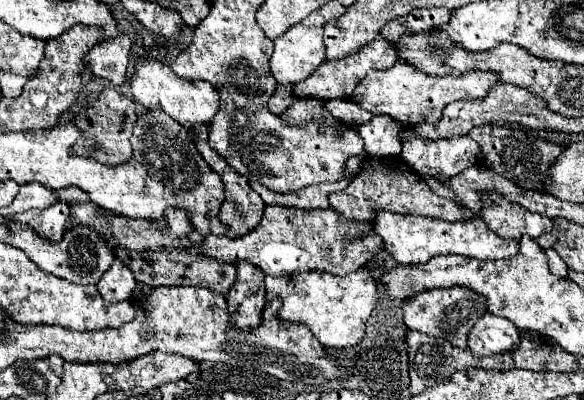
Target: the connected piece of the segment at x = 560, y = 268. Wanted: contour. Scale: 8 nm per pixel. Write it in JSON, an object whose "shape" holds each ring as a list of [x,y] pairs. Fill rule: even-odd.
{"shape":[[[546,249],[546,259],[548,259],[548,267],[550,267],[550,273],[552,273],[552,275],[556,275],[556,277],[560,277],[560,279],[568,279],[568,267],[566,267],[566,263],[558,257],[558,253]]]}

